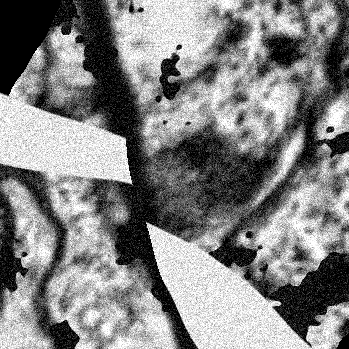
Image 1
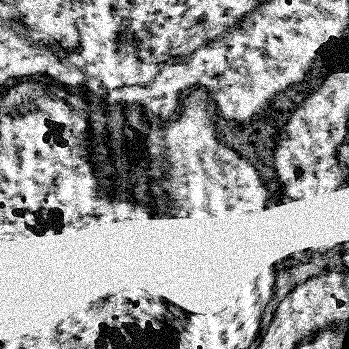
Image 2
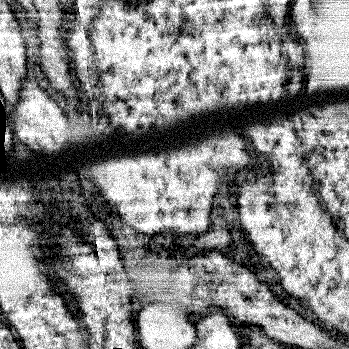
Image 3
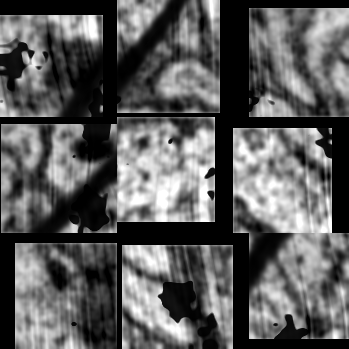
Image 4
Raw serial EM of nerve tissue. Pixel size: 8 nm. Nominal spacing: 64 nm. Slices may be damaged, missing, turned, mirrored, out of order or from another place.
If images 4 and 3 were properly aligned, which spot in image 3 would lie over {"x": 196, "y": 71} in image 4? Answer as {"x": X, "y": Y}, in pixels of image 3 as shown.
{"x": 224, "y": 271}

